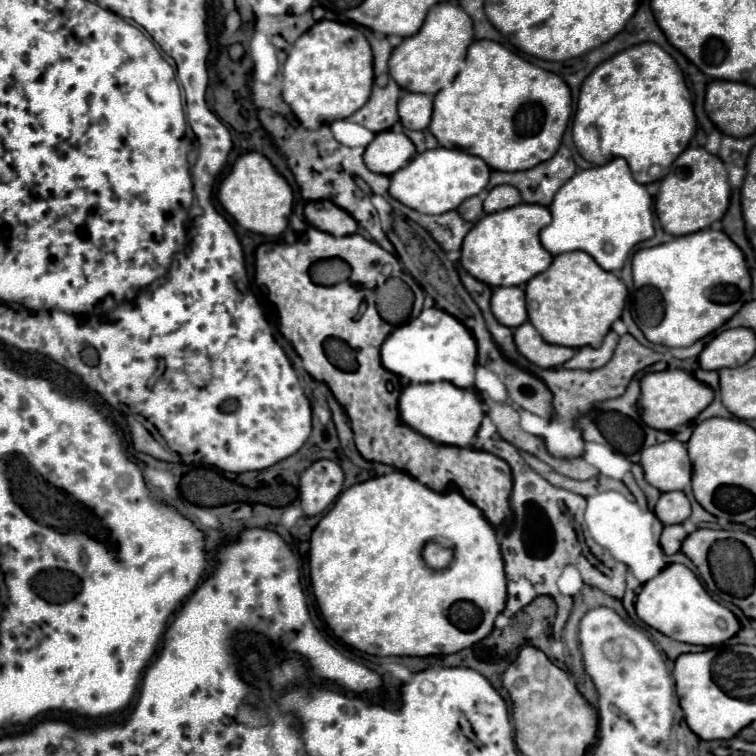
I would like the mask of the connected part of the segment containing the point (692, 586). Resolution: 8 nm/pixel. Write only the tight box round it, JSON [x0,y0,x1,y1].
[635,564,739,646]

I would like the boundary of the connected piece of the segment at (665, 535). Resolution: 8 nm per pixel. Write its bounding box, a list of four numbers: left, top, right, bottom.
[661,524,687,554]

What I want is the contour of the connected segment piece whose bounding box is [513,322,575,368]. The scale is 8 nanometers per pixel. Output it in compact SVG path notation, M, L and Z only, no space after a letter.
M529 322L521 324L521 328L515 328L513 330L513 336L515 336L517 350L529 362L533 362L539 368L557 368L557 366L565 364L575 354L573 348L547 344L541 338L541 334L533 328L533 324L529 324Z

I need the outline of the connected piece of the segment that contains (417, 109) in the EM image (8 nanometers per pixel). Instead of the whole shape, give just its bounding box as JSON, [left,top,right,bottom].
[399,92,433,130]

